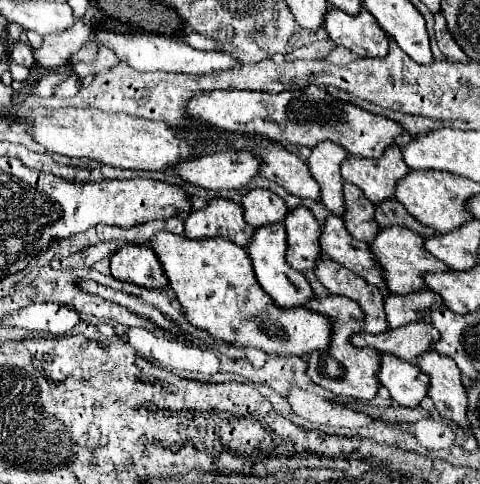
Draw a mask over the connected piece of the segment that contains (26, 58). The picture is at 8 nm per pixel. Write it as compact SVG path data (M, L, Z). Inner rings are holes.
M15 40L15 42L13 42L11 60L13 60L13 62L17 62L17 64L25 64L27 68L31 68L31 66L33 66L33 62L35 62L31 46L29 46L27 42L23 42L23 40Z

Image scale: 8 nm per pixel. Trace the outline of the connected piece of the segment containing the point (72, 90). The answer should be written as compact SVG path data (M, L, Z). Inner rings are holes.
M69 76L67 80L63 80L63 82L55 88L55 96L59 96L59 98L71 98L71 96L75 96L75 94L79 92L77 82L79 82L77 76Z

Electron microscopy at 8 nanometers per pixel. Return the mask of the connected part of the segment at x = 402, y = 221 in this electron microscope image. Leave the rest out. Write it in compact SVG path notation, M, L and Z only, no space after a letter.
M387 198L387 200L379 202L379 204L375 204L375 222L379 226L383 226L383 228L389 228L389 226L405 226L405 228L411 228L413 232L417 232L419 236L431 236L433 234L433 228L427 228L425 224L417 222L393 198L391 200Z

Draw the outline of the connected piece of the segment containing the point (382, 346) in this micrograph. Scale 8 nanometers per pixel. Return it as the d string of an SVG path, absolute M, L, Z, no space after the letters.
M427 320L411 322L393 330L387 330L383 334L367 334L359 332L349 338L353 346L369 346L377 352L389 352L405 362L415 362L417 356L431 348L431 344L437 340L439 332L429 324Z

